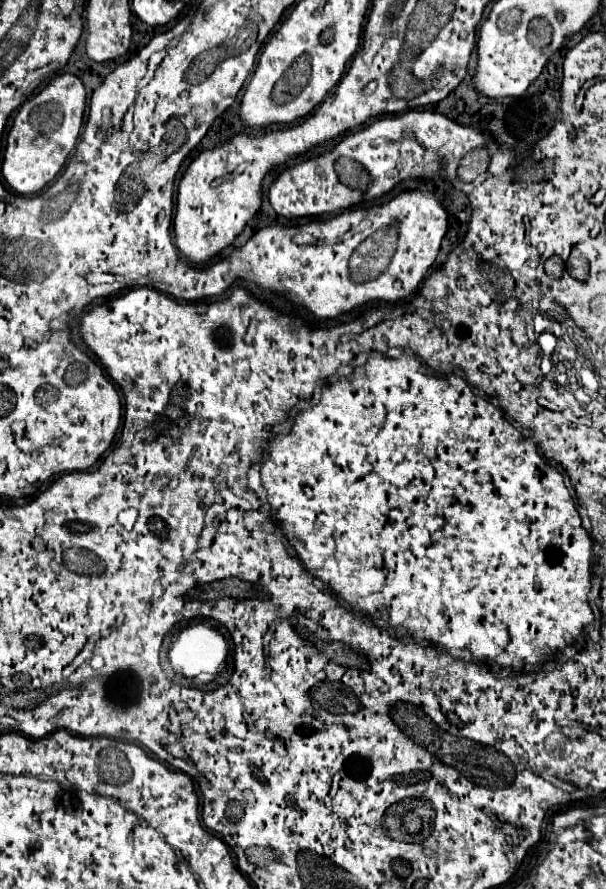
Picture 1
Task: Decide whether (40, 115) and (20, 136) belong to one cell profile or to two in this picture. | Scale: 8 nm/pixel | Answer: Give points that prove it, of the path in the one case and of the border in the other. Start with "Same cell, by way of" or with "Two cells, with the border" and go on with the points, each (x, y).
Same cell, by way of (28, 132)

